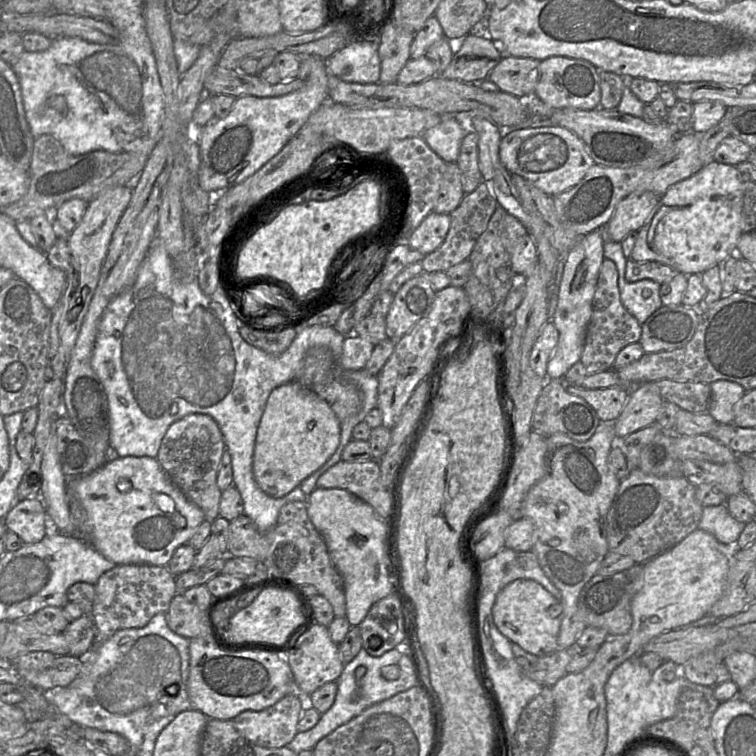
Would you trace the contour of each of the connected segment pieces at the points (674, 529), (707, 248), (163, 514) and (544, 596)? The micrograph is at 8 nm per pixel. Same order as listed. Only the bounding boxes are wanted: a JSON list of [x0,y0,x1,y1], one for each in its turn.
[[605,467,703,564],[630,160,743,275],[71,457,205,566],[492,578,563,658]]

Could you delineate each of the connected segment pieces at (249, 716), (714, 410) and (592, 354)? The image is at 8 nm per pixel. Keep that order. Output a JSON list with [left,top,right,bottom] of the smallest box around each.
[[233,692,307,748],[707,380,746,424],[563,258,642,383]]

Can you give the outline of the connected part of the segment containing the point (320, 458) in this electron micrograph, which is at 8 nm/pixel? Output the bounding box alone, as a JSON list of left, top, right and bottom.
[253,381,341,498]

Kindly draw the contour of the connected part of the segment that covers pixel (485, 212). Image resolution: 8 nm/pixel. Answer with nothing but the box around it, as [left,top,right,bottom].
[422,181,497,272]

